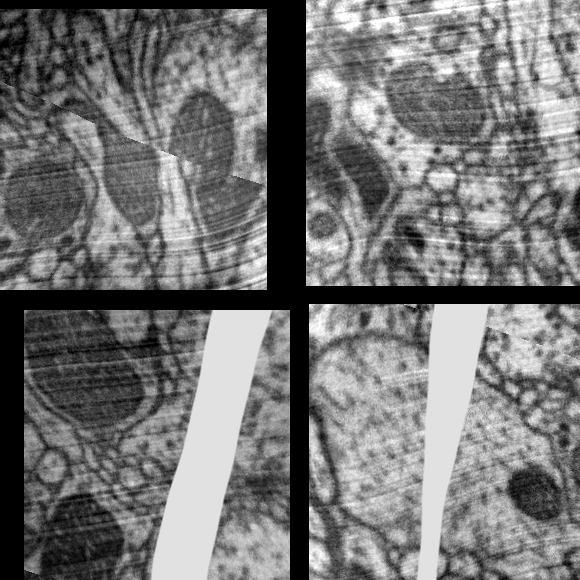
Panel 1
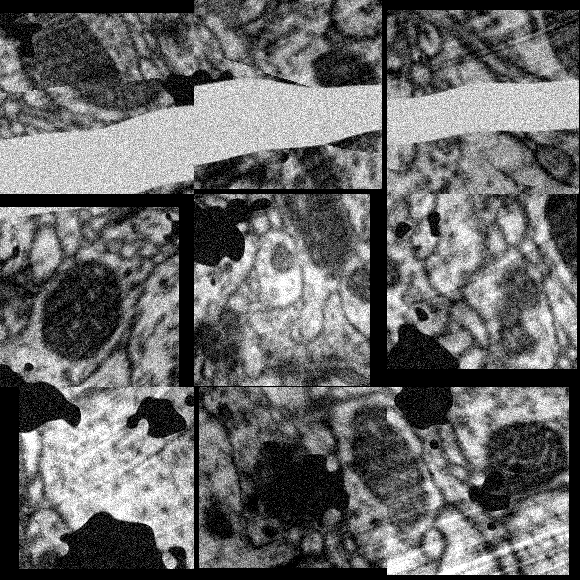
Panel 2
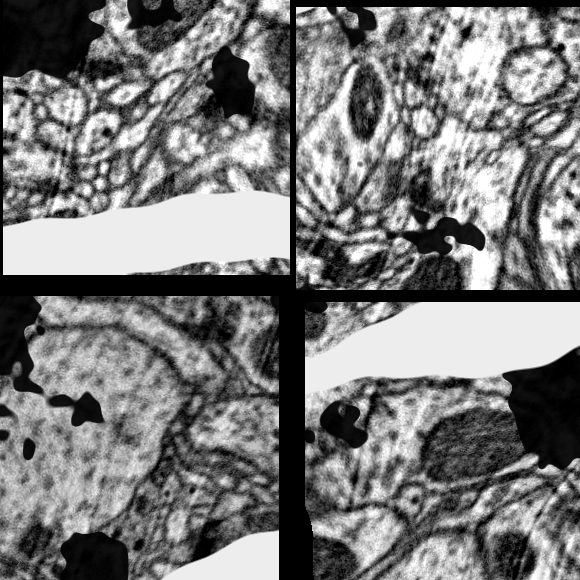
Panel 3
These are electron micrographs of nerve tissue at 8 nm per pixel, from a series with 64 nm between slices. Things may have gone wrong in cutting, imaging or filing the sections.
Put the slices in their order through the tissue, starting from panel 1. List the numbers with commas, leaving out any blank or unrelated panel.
1, 2, 3

